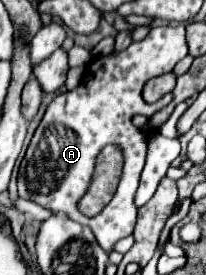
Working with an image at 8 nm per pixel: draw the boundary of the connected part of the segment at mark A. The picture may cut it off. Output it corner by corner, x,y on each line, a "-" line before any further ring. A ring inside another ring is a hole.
152,26
150,34
140,40
140,42
132,42
126,50
122,52
112,52
108,56
92,56
90,64
86,64
82,82
68,92
56,94
54,100
48,104
44,118
40,122
40,126
36,128
32,142
26,150
26,156
20,164
20,172
18,172
18,196
24,200
32,200
36,204
40,204
42,208
48,208
50,212
66,212
72,220
86,224
92,228
98,244
110,252
112,246
120,240
132,234
134,224
136,224
136,206
134,206
134,194
140,182
140,174
144,168
144,158
146,158
146,138
136,130
136,126
132,124
132,116
134,114
146,114
152,116
154,112
158,112
160,108
168,106
172,102
172,94
166,94
162,100
154,102
154,104
146,104
142,98
142,88
150,78
156,78
160,74
166,74
170,70
174,70
174,66
188,54
188,46
186,46
186,36
184,36
184,26
-
106,144
118,144
122,148
124,156
124,165
120,186
112,198
112,202
96,216
96,218
86,218
84,214
78,212
78,200
86,194
86,188
92,182
92,172
94,172
94,160
98,156
98,152
106,146

